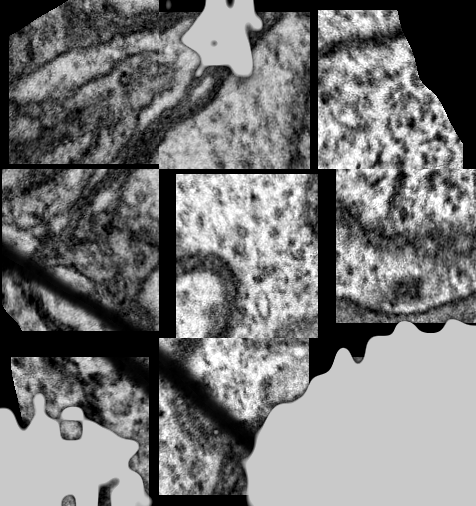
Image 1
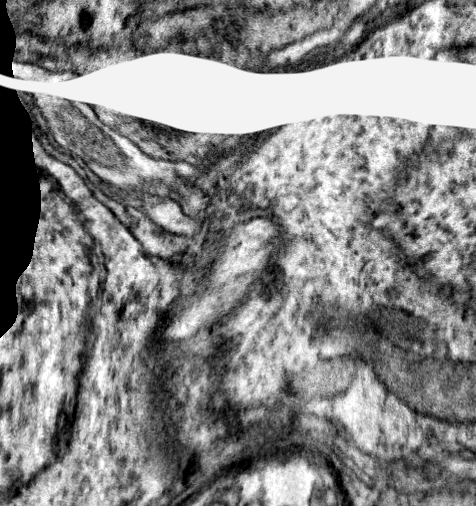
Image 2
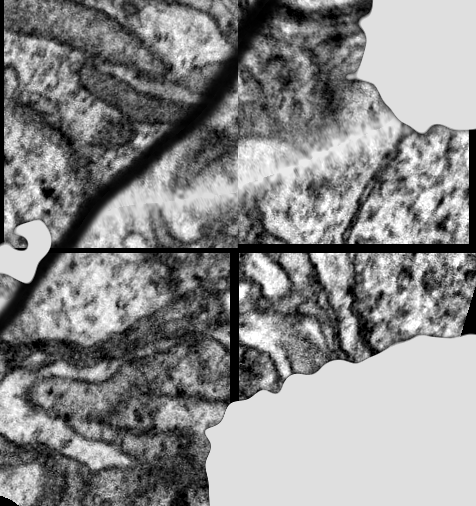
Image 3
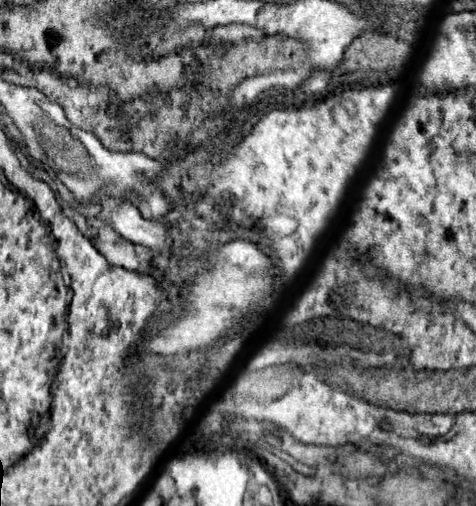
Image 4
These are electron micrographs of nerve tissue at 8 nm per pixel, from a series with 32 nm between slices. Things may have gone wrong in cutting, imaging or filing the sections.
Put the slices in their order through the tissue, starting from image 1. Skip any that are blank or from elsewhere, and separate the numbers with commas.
1, 2, 4, 3

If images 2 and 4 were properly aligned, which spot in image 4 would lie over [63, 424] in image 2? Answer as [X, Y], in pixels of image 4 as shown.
[37, 419]

